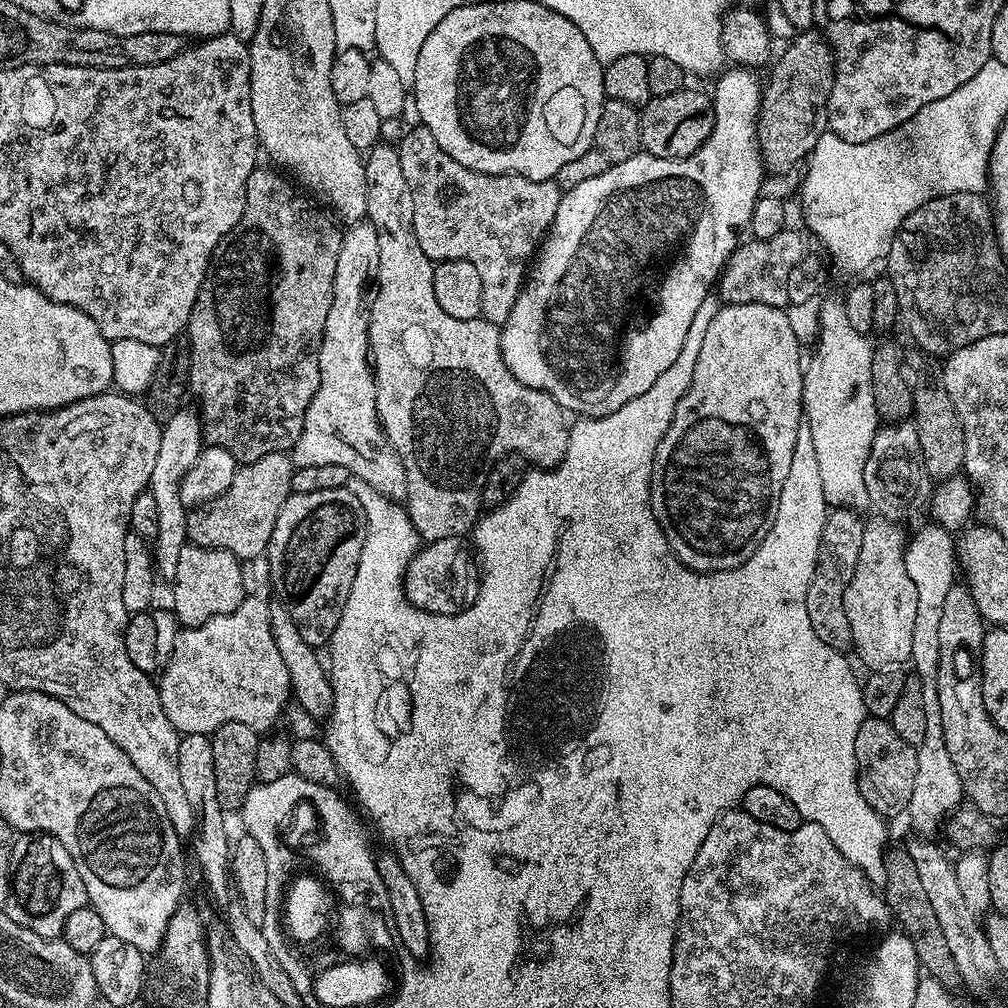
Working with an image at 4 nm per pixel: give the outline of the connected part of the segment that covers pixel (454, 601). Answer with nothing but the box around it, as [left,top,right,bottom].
[404,536,480,616]

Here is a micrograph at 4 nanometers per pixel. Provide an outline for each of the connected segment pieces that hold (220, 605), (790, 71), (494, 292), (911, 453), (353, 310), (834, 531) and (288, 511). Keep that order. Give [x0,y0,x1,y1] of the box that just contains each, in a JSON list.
[[170,542,244,628],[756,31,836,173],[398,126,561,318],[864,422,934,522],[290,222,408,502],[806,508,865,653],[266,486,366,650]]

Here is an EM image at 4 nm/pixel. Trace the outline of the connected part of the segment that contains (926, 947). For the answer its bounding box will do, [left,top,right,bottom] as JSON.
[882,846,962,989]

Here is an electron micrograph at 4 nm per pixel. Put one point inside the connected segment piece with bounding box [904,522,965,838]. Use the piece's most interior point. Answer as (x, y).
(930, 558)

